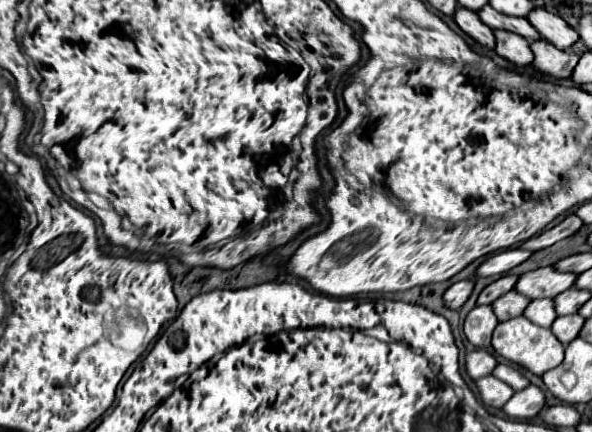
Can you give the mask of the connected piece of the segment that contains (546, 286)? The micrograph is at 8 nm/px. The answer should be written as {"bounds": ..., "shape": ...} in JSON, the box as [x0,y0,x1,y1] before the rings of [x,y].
{"bounds":[515,268,575,300],"shape":[[[537,268],[533,272],[527,272],[519,278],[515,284],[515,290],[529,300],[535,298],[555,298],[561,292],[569,290],[575,284],[575,274],[567,272],[557,272],[555,268]]]}

